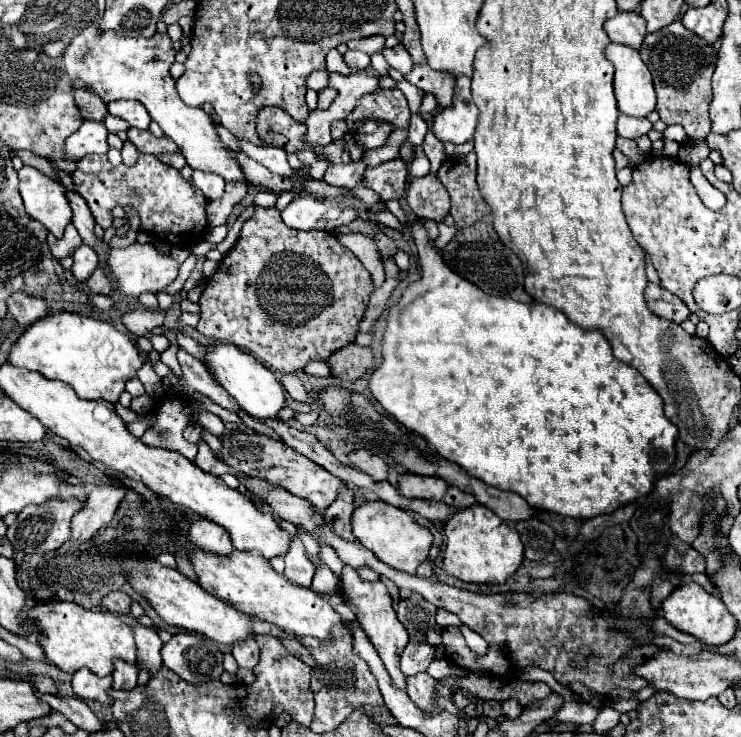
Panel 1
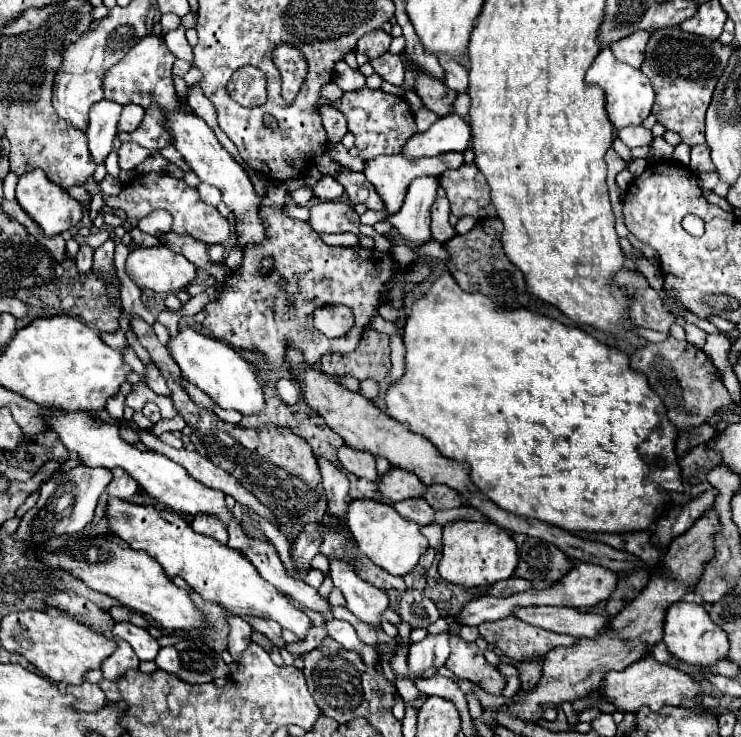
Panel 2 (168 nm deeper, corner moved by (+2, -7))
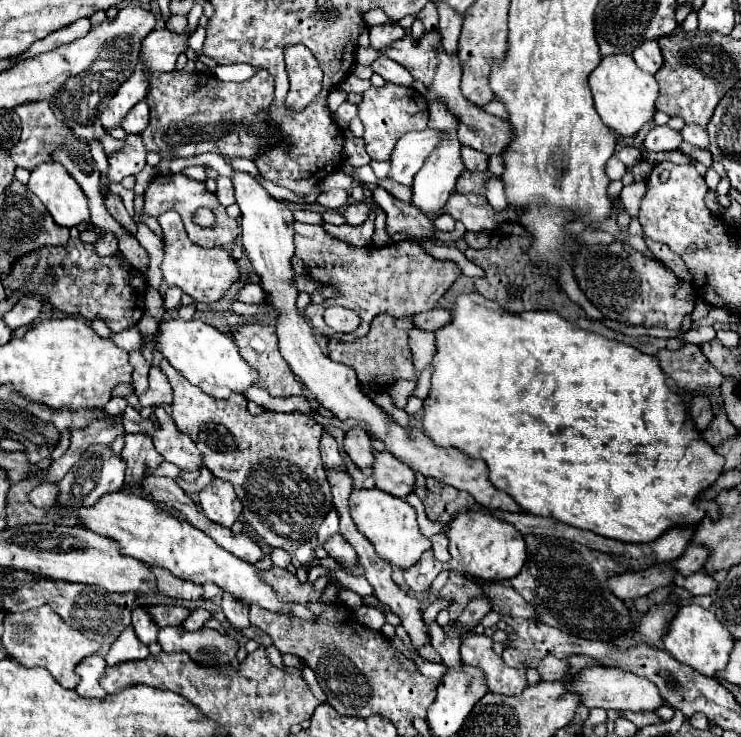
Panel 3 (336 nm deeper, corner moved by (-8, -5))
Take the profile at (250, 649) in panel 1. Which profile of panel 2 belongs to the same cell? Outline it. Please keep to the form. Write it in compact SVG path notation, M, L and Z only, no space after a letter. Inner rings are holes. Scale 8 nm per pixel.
M227 616L227 624L229 624L229 636L227 636L229 652L237 660L243 654L243 650L249 646L251 642L249 636L253 630L241 616Z

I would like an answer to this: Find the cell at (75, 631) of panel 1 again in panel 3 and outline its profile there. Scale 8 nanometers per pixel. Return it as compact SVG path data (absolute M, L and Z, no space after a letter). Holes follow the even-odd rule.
M41 606L27 612L7 612L3 620L1 640L11 658L19 660L27 668L33 666L47 668L63 688L75 688L79 684L79 676L75 674L77 664L83 658L101 652L101 644L95 644L95 640L89 640L79 630L71 628L49 606Z

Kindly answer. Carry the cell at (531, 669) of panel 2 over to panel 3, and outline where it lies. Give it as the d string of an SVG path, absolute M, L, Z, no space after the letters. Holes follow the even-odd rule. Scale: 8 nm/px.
M547 656L539 662L537 672L541 676L541 680L559 680L567 670L565 660L555 660L553 656Z

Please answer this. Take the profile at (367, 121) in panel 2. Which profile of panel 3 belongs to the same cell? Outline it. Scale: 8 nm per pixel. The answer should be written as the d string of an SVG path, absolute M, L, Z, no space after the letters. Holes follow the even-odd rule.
M385 84L383 88L371 86L367 92L363 92L363 100L357 108L365 126L363 140L371 160L389 160L397 140L411 130L425 130L429 120L429 104L423 94L415 88L403 88L397 84Z

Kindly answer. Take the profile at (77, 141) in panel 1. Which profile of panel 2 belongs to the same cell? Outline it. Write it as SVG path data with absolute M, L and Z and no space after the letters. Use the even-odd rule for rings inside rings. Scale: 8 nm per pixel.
M111 100L95 102L89 110L89 150L97 164L103 164L107 154L113 150L113 138L117 136L117 122L123 106Z

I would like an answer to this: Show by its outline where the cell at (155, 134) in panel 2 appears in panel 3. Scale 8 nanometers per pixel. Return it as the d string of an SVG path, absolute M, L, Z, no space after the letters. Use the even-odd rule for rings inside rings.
M257 68L257 74L241 84L235 82L221 82L213 74L203 72L185 72L175 70L167 74L155 74L151 78L151 90L147 94L147 102L151 111L149 125L141 138L145 142L145 148L151 152L157 152L161 158L187 158L203 152L221 152L223 156L243 156L243 158L255 158L257 152L261 152L267 144L273 144L277 138L269 130L263 120L259 120L259 112L267 110L273 102L273 88L275 82L271 80L271 74L265 68Z

